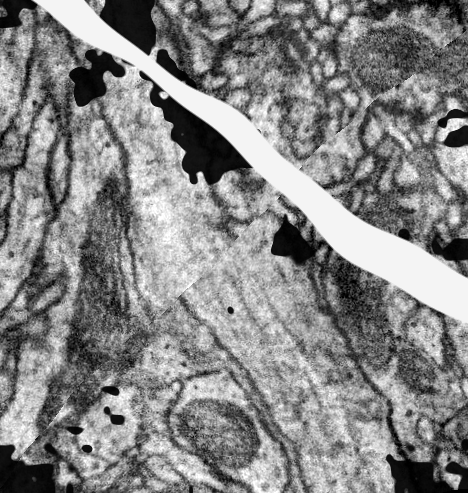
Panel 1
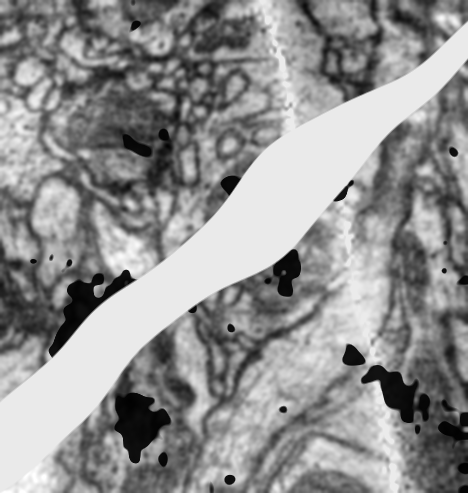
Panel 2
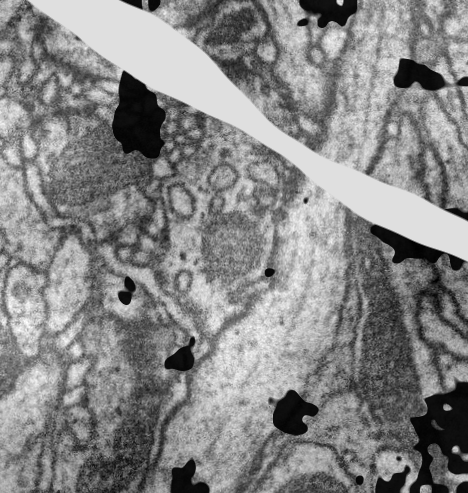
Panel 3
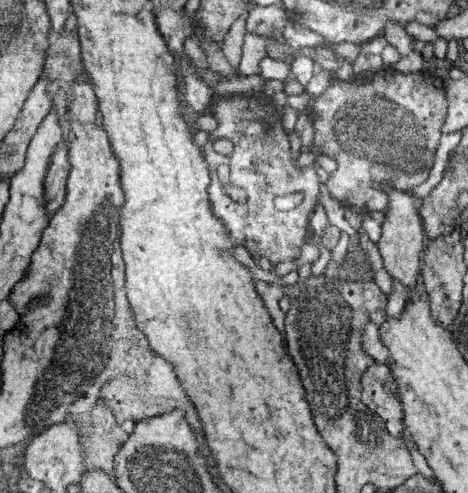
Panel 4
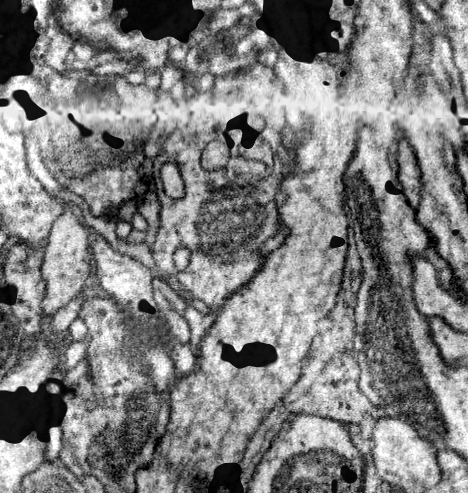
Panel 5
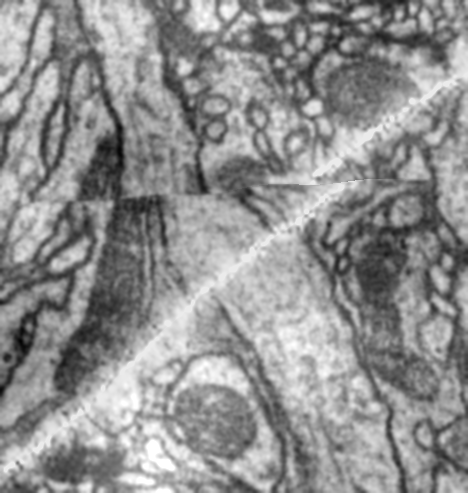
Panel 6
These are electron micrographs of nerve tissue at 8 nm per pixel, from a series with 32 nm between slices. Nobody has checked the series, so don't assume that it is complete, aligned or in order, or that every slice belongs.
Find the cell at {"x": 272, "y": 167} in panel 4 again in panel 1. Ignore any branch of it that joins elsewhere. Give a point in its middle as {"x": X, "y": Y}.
{"x": 248, "y": 183}

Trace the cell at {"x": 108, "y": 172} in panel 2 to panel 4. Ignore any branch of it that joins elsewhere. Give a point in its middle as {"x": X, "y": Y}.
{"x": 382, "y": 130}

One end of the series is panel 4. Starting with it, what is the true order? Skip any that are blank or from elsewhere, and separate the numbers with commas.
4, 1, 6, 3, 5, 2

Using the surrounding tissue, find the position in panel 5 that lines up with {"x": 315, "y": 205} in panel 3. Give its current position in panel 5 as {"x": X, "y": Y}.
{"x": 312, "y": 174}

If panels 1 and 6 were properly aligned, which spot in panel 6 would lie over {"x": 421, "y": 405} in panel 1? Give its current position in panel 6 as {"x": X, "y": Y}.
{"x": 420, "y": 412}

